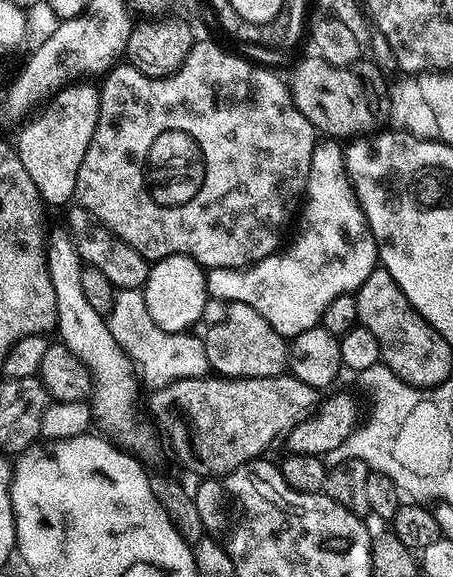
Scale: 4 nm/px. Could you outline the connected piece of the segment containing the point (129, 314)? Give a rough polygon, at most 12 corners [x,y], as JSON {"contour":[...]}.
{"contour":[[139,288],[120,289],[111,338],[149,390],[206,375],[205,345],[147,314]]}

